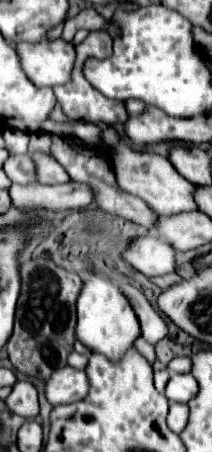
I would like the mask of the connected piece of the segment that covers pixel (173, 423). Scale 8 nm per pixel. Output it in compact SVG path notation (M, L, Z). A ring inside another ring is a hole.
M170 404L170 412L168 412L168 428L176 434L180 434L186 424L188 424L188 414L190 408L186 404Z

